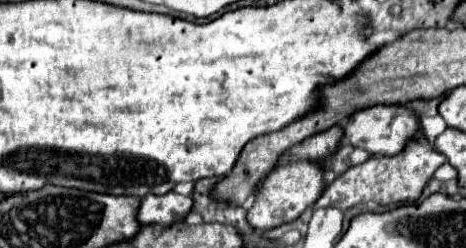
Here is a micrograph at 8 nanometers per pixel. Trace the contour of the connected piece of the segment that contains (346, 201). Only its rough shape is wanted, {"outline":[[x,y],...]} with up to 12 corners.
{"outline":[[425,135],[339,175],[315,207],[411,203],[445,163]]}

